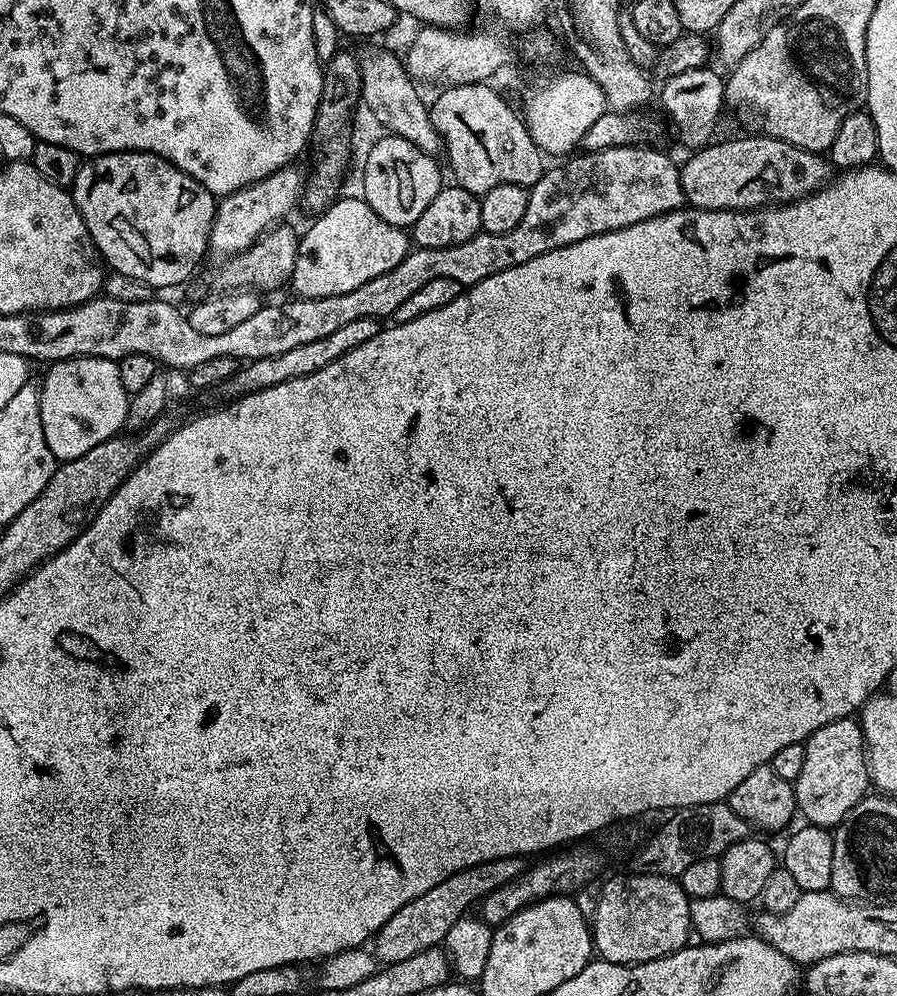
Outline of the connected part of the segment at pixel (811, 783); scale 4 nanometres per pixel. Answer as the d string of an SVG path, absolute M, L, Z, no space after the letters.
M845 718L835 720L818 730L814 730L807 740L803 741L805 758L802 761L802 772L794 782L796 790L796 806L799 815L807 823L815 824L817 828L835 829L852 812L854 806L865 799L870 784L866 779L866 749L864 738L858 731L855 719Z

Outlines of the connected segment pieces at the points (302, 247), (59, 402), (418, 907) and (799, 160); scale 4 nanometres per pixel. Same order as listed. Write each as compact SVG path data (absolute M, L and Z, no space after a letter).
M363 198L356 200L337 199L336 203L328 205L323 213L315 217L316 220L308 228L308 233L300 236L298 258L294 262L290 288L297 297L330 298L334 294L350 294L350 290L358 290L366 282L378 278L394 270L410 251L410 236L403 228L386 222L368 205Z
M78 356L75 360L58 360L44 376L44 384L39 385L40 409L42 410L42 434L46 438L46 446L63 462L82 458L86 450L94 450L98 442L106 442L124 428L124 420L128 417L130 394L122 386L122 374L117 361L107 360L101 356Z
M519 856L484 860L478 866L458 870L458 874L446 878L446 882L438 882L434 890L426 890L426 894L414 898L414 902L406 902L406 906L402 906L394 918L390 918L376 931L374 955L377 961L385 965L402 962L406 958L414 958L414 954L422 950L443 945L450 926L466 915L471 904L472 907L479 905L486 894L498 890L498 886L506 886L506 882L518 878L525 868L525 861Z
M744 136L741 140L724 140L721 144L709 142L697 148L685 164L679 165L680 181L685 201L693 208L722 210L723 212L750 212L769 206L783 206L819 192L829 183L830 164L823 155L796 148L790 142L779 140L777 136Z

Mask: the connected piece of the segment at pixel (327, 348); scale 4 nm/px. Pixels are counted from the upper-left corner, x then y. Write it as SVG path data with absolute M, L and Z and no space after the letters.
M358 318L358 322L349 322L339 330L334 330L334 334L329 334L327 338L317 338L314 342L296 347L295 350L286 350L286 354L247 361L246 366L237 367L235 374L223 384L222 392L225 392L228 398L239 398L249 396L252 392L261 392L270 386L285 384L294 378L306 378L306 374L314 374L330 366L330 362L350 354L350 350L362 346L362 342L370 342L370 338L377 336L381 330L380 320Z

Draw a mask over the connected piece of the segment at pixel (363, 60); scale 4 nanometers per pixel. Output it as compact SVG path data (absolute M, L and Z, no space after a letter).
M368 52L360 56L360 73L362 74L362 90L360 91L360 99L363 107L368 107L368 112L384 127L385 133L397 136L398 138L406 138L406 142L414 142L414 146L418 146L418 150L422 150L427 156L439 157L442 152L442 141L438 130L434 130L434 126L430 122L430 114L428 113L429 105L424 104L424 100L420 97L417 81L408 75L408 69L405 61L400 60L392 52Z

